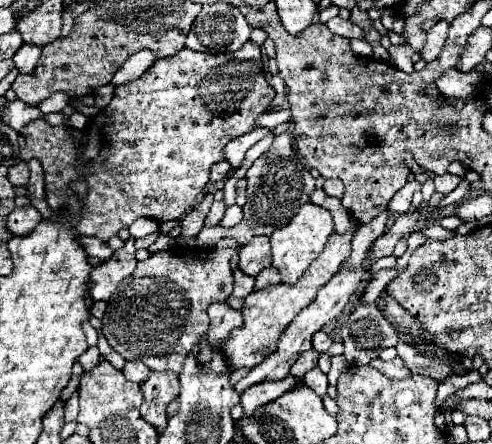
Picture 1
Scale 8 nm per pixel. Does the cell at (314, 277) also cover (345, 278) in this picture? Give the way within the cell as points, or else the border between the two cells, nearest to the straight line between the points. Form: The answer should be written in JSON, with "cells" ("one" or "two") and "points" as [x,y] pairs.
{"cells":"two","points":[[299,314],[299,312],[303,311],[303,308],[306,308],[317,297],[317,292],[335,276],[341,264],[349,259],[352,252],[352,240]]}

